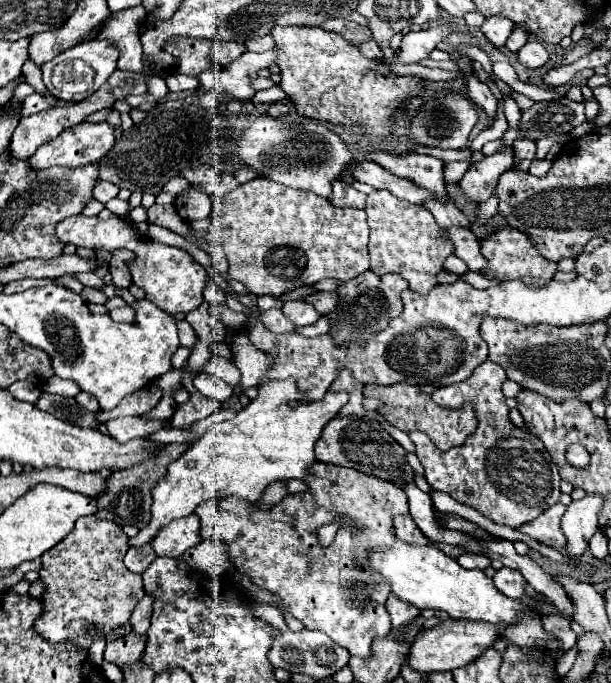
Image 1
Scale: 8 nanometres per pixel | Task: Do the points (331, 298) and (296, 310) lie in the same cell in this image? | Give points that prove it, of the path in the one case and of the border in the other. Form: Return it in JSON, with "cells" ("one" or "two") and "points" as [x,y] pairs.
{"cells":"two","points":[[304,300],[307,303],[310,303],[310,306],[315,307],[315,309],[318,311],[318,314],[321,314],[322,316]]}

